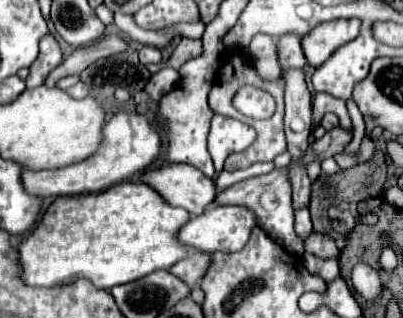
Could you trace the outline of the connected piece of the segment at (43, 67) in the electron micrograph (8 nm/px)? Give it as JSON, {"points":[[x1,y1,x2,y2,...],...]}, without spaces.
{"points":[[48,33,46,37,42,37,40,41,40,53,34,61,34,65,30,65,30,73,26,77,26,87,38,87,44,83,46,75,58,67,62,63,62,51,56,43,56,39]]}

